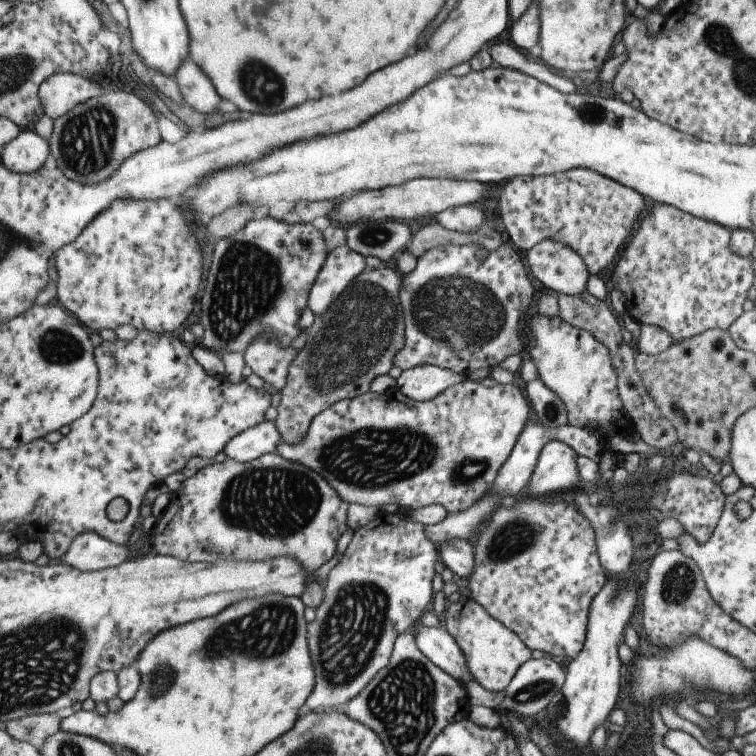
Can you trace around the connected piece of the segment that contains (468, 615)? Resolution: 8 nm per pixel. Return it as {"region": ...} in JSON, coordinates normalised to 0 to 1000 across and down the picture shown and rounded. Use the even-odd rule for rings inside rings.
{"region":[[[611,779],[607,794],[590,796],[583,825],[615,868],[615,881],[626,901],[647,915],[665,915],[689,878],[702,872],[702,861],[683,837],[647,815],[636,800],[618,788],[615,779]]]}

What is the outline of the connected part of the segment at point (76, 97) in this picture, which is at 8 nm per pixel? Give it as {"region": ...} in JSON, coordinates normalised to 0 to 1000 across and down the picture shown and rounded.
{"region":[[[73,95],[54,107],[49,116],[49,130],[57,143],[56,153],[70,160],[98,140],[134,127],[134,120],[134,112],[123,103],[110,103],[94,95]]]}

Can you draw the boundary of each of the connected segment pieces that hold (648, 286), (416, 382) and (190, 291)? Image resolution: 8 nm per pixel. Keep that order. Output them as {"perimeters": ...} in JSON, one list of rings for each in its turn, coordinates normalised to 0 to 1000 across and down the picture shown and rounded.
{"perimeters":[[[[860,267],[856,280],[851,283],[843,300],[836,306],[835,312],[832,312],[827,328],[821,331],[821,335],[816,339],[816,344],[811,347],[813,352],[808,358],[807,372],[811,376],[810,381],[819,384],[825,392],[827,415],[845,430],[860,430],[861,433],[880,437],[880,439],[885,442],[885,447],[888,447],[890,454],[911,450],[911,447],[917,447],[933,437],[944,434],[952,434],[954,437],[962,435],[962,431],[964,431],[964,429],[981,414],[983,407],[980,403],[988,394],[988,384],[993,381],[993,373],[997,366],[996,357],[993,356],[993,345],[988,340],[975,339],[975,336],[967,336],[967,333],[964,333],[964,313],[966,304],[959,302],[959,299],[954,299],[954,296],[946,296],[946,294],[938,294],[938,291],[922,288],[881,270]]],[[[552,483],[530,491],[524,500],[524,512],[541,529],[565,530],[575,526],[589,513],[615,504],[612,493],[594,492],[575,483]]],[[[222,262],[149,265],[97,320],[73,333],[75,374],[70,399],[123,440],[139,434],[152,437],[163,429],[205,442],[234,437],[253,414],[266,373],[267,336],[251,304],[251,290],[245,276],[231,275]]]]}

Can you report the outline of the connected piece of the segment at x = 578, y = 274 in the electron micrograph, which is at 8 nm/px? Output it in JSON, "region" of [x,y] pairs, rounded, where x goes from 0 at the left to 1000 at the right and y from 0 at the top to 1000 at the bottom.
{"region":[[[717,316],[694,336],[700,362],[721,381],[761,392],[776,378],[778,360],[763,333],[734,317]]]}

